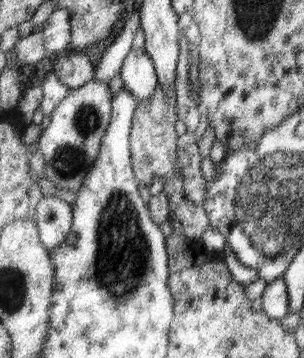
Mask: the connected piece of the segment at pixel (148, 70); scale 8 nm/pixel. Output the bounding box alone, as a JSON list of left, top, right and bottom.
[119,48,159,101]

